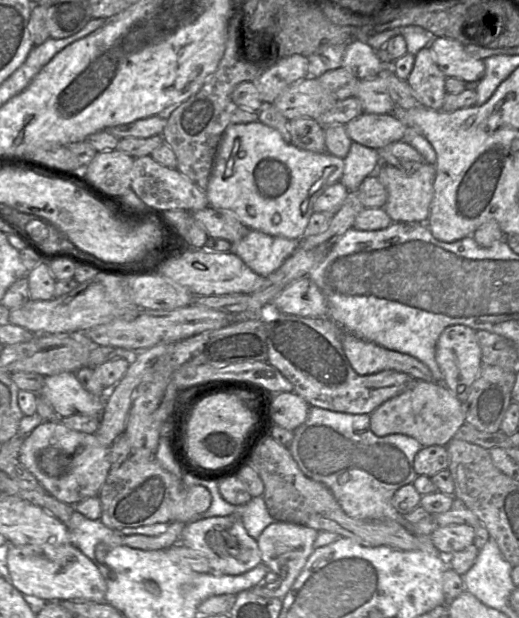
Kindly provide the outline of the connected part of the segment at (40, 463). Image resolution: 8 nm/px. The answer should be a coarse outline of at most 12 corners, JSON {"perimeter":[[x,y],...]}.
{"perimeter":[[59,419],[27,434],[18,460],[70,506],[97,496],[109,447]]}

